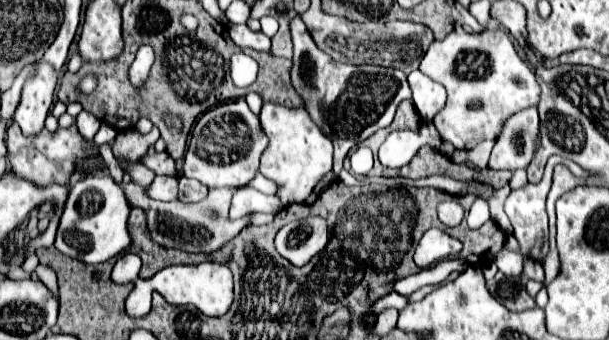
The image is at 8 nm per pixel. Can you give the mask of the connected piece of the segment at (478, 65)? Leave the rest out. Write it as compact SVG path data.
M458 25L454 33L448 33L442 41L432 41L424 53L420 71L448 91L448 101L432 123L440 139L454 149L472 149L484 139L494 139L498 125L502 125L510 113L538 105L540 99L534 71L518 57L510 35L498 25L482 33L466 33Z

